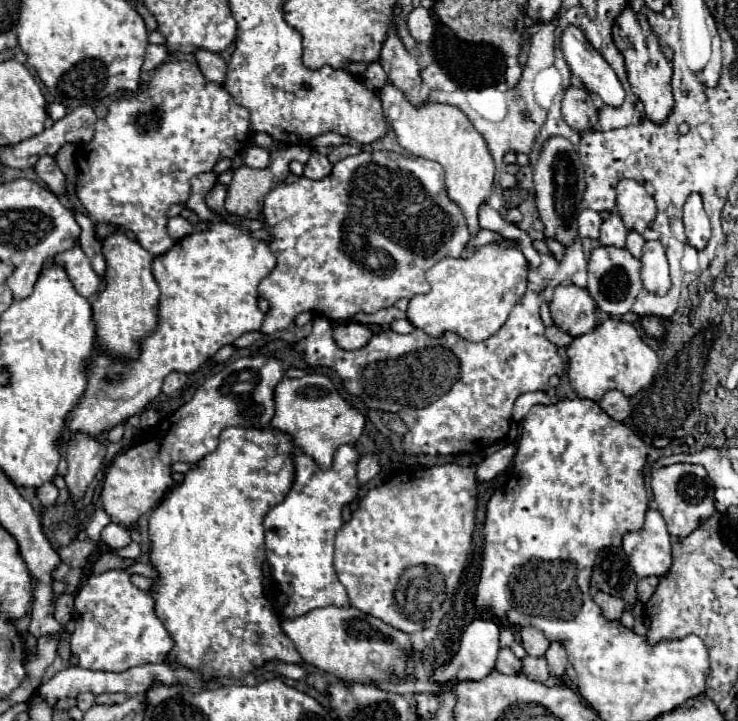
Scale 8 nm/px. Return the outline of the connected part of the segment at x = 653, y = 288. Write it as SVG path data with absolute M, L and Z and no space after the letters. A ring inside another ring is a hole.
M645 241L641 255L641 279L647 291L655 295L665 295L671 287L669 263L665 249L659 241Z

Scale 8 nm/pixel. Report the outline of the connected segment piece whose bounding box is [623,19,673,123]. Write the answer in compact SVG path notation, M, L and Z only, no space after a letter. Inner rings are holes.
M647 19L643 21L643 41L637 39L637 51L623 51L623 55L625 55L625 65L627 65L627 77L629 77L629 83L631 83L631 91L643 103L645 117L653 123L663 123L673 111L673 95L671 95L672 65L668 59L665 59L657 37L653 37L653 31L651 31Z

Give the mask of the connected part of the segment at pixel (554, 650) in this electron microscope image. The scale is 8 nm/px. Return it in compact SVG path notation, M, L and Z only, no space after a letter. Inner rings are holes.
M551 643L551 647L547 649L547 665L549 665L549 673L553 677L559 677L563 679L565 675L565 667L567 667L567 653L565 653L565 647L561 643Z

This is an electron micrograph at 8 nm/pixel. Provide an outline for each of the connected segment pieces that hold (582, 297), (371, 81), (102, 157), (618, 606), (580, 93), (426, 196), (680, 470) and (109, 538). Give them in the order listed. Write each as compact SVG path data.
M573 283L559 285L551 299L551 317L559 329L565 329L571 337L579 337L597 325L595 301L589 297L587 289Z
M377 61L367 67L367 71L365 71L365 75L363 75L363 83L365 83L365 87L371 89L371 91L379 91L379 89L387 83L387 75L385 75L383 67L381 67Z
M169 61L169 63L163 63L163 65L159 65L155 69L149 85L143 91L139 91L139 93L131 95L131 97L123 97L123 99L113 101L109 105L107 115L95 123L93 139L77 151L77 183L75 183L75 191L77 191L77 197L79 197L81 205L85 207L87 215L89 215L89 219L93 223L111 223L115 227L131 231L135 235L135 239L141 243L141 247L157 257L157 255L169 251L175 245L175 239L167 233L167 227L165 227L167 211L169 211L171 205L183 203L183 201L189 199L189 191L191 191L191 183L189 181L191 181L191 177L195 177L199 173L205 173L205 171L211 171L225 157L231 157L231 159L237 157L239 151L247 145L247 141L249 141L249 111L245 107L237 105L235 99L225 91L223 85L207 81L203 77L201 69L195 63L189 63L189 61Z
M595 593L595 603L601 607L601 611L603 611L603 615L605 615L605 619L609 619L609 621L615 621L615 619L621 619L621 615L623 615L623 611L625 611L625 607L627 607L627 603L623 601L623 599L617 599L617 597L611 597L611 595L607 595L607 593Z
M571 85L561 103L563 119L579 135L597 129L597 107L595 101L581 85Z
M361 151L357 155L339 159L333 165L331 173L327 177L319 179L319 181L307 179L307 177L299 177L291 185L281 183L281 185L277 185L275 189L271 189L267 193L267 197L263 201L263 213L261 213L261 217L263 217L265 227L273 235L273 239L269 241L269 249L273 251L273 255L277 259L275 269L267 277L263 277L261 283L259 283L259 293L271 303L271 307L269 307L267 315L265 315L263 327L261 327L261 333L265 333L265 335L275 333L279 329L285 329L303 311L309 311L309 313L315 313L315 315L321 313L321 315L325 315L331 321L343 321L343 319L349 319L351 315L355 315L359 311L363 311L363 313L377 313L383 307L391 307L401 297L411 299L411 297L415 297L419 293L427 293L429 291L429 283L425 279L425 273L437 261L441 261L445 257L459 257L463 253L463 249L467 247L467 241L471 239L461 209L445 193L445 181L443 181L443 169L441 169L441 165L437 165L435 161L423 159L423 157L411 157L411 155L401 155L401 153L393 153L393 151L373 151L373 153Z
M675 463L675 465L661 467L659 471L653 473L651 489L657 501L657 509L661 511L667 523L667 529L673 537L687 537L693 529L697 529L697 525L701 525L701 521L707 521L715 513L715 507L713 507L715 489L701 465Z
M109 523L103 531L101 531L101 541L111 547L111 549L117 549L117 547L125 547L131 543L131 537L125 529L121 529L121 525L117 523Z

